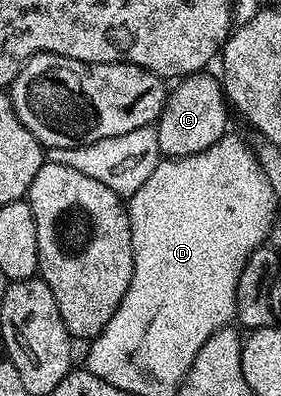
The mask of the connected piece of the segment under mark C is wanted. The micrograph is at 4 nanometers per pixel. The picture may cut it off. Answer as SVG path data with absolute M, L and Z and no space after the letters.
M209 72L190 74L180 79L177 86L168 91L165 107L161 109L161 117L155 123L159 148L165 158L186 158L192 154L211 148L211 144L226 137L229 126L231 108L225 97L225 90L220 81L214 79Z

